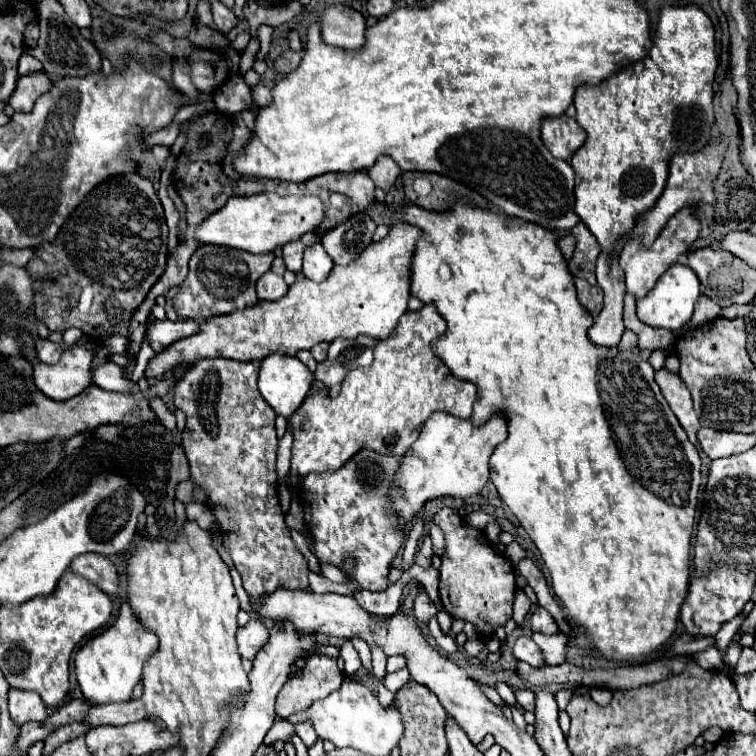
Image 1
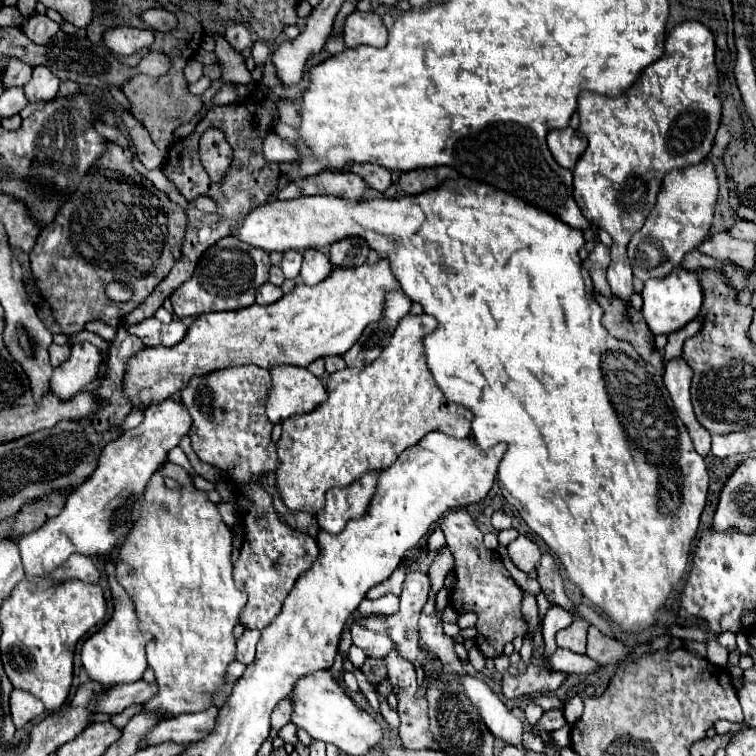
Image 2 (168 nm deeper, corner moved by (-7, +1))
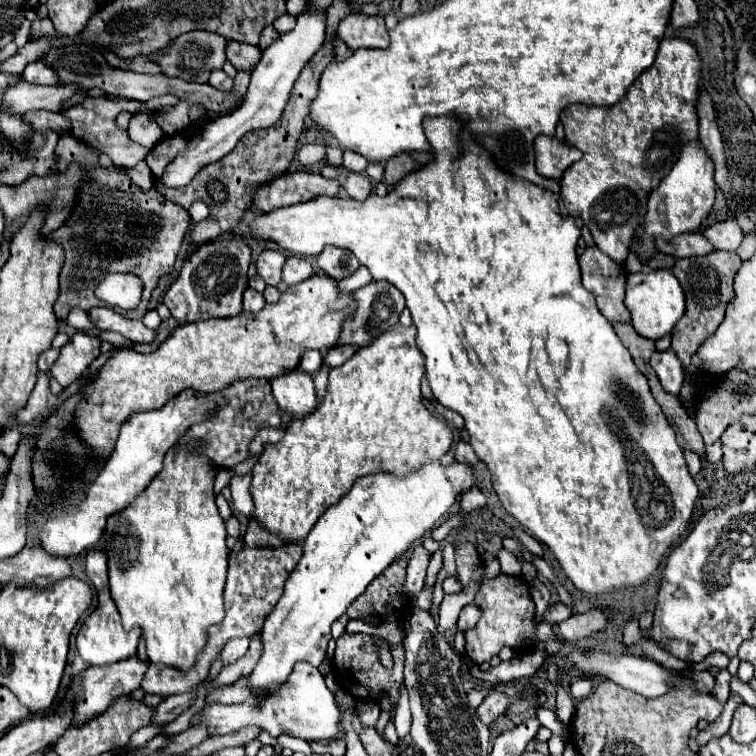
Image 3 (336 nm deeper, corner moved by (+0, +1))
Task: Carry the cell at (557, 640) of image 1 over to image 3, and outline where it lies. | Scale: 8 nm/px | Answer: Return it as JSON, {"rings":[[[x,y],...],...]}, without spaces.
{"rings":[[[595,610],[589,614],[575,614],[569,620],[557,624],[557,634],[565,642],[579,642],[581,638],[601,630],[603,626],[605,626],[605,616],[599,610]]]}

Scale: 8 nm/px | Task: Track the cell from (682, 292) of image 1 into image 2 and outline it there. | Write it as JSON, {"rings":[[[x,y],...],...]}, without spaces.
{"rings":[[[676,268],[672,270],[666,278],[652,278],[644,282],[644,290],[642,290],[642,314],[644,320],[648,324],[648,328],[652,330],[652,334],[672,334],[680,328],[684,328],[690,320],[694,320],[700,312],[702,306],[702,288],[698,282],[698,274],[684,270],[684,268]]]}

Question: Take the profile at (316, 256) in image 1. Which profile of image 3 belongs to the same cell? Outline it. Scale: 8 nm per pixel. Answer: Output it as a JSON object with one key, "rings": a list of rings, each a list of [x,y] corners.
{"rings":[[[291,256],[291,258],[287,258],[285,268],[283,268],[283,282],[293,286],[293,284],[307,280],[311,274],[313,274],[313,268],[307,260],[303,260],[299,256]]]}

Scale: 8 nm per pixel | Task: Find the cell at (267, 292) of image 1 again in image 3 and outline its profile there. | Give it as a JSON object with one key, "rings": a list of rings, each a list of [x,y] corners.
{"rings":[[[247,288],[245,294],[243,294],[243,310],[245,312],[257,312],[265,306],[265,298],[261,292],[253,290],[253,288]]]}

